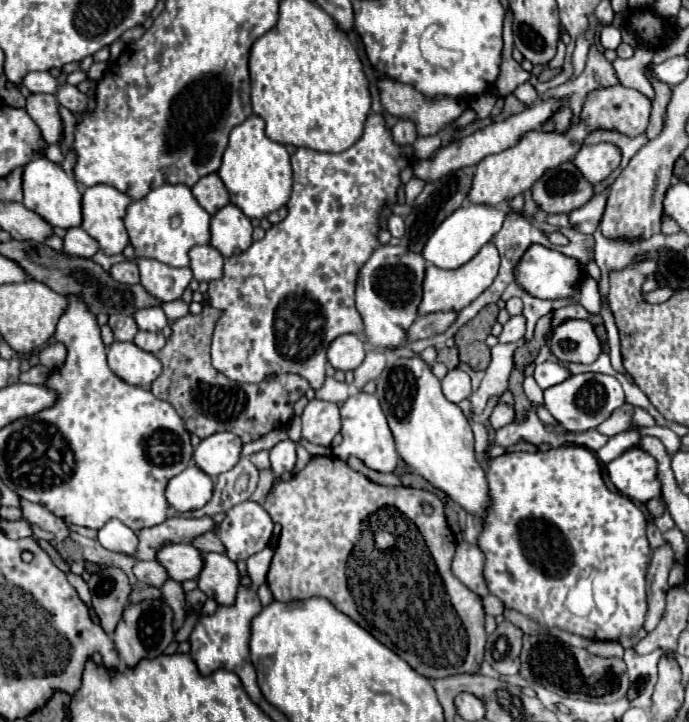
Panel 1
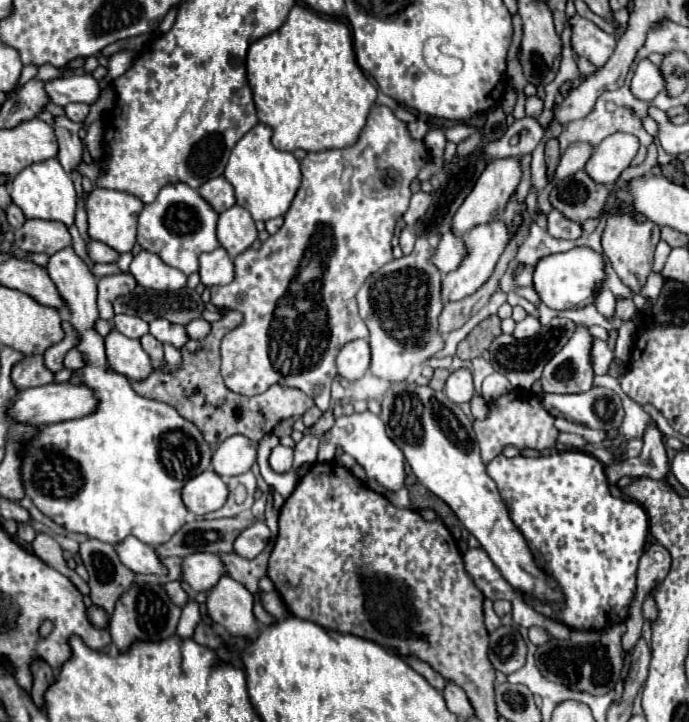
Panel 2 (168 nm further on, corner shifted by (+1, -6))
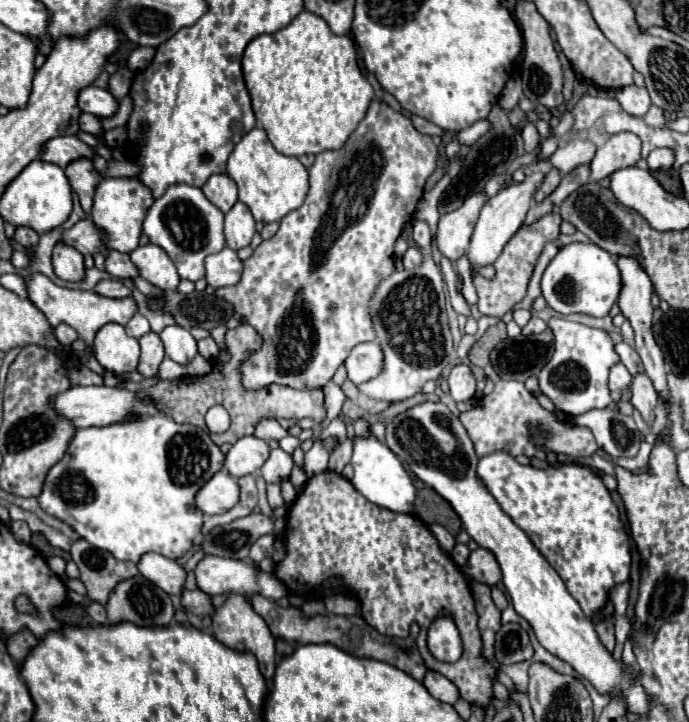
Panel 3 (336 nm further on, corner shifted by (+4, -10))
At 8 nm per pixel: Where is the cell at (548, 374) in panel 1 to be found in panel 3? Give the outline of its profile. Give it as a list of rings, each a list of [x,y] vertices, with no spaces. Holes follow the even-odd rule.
[[[550,318],[548,326],[554,332],[554,354],[538,374],[540,390],[554,402],[556,410],[570,416],[578,416],[594,408],[608,408],[612,404],[608,372],[612,364],[620,362],[610,334],[566,318]]]

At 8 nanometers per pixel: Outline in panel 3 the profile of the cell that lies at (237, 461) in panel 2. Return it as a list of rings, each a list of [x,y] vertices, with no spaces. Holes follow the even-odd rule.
[[[244,436],[226,454],[224,466],[234,478],[240,478],[260,470],[262,464],[268,460],[268,456],[270,456],[270,446],[266,440],[260,440],[256,436]]]

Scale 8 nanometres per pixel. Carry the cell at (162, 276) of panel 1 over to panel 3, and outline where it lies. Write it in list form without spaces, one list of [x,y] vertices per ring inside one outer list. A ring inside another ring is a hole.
[[[156,244],[138,246],[136,250],[130,252],[130,258],[138,266],[142,278],[146,278],[148,282],[152,282],[154,286],[166,292],[176,290],[180,276],[176,272],[176,266],[160,246]]]

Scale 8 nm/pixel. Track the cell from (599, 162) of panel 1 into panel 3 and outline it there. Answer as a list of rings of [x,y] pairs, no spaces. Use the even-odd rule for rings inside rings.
[[[620,132],[610,136],[610,140],[596,150],[596,156],[590,164],[590,178],[600,180],[610,176],[620,168],[634,166],[640,160],[642,140],[632,132]]]

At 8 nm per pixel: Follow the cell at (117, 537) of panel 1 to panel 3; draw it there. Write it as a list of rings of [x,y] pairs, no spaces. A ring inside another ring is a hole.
[[[148,552],[140,558],[138,562],[138,570],[144,578],[152,580],[158,588],[162,588],[168,594],[176,594],[180,596],[184,592],[184,582],[186,582],[186,570],[160,554]]]

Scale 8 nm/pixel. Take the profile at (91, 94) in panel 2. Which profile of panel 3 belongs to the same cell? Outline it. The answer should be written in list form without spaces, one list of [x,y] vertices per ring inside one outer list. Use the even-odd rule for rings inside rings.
[[[88,86],[78,96],[78,106],[98,118],[110,118],[118,112],[118,100],[104,88]]]

